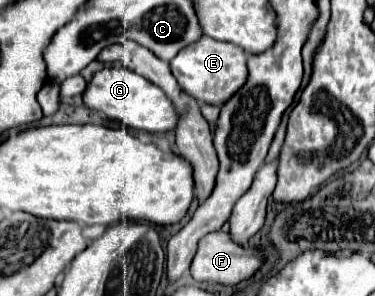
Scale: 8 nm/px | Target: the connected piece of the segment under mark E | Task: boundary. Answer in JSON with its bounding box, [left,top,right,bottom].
[170,38,248,106]

